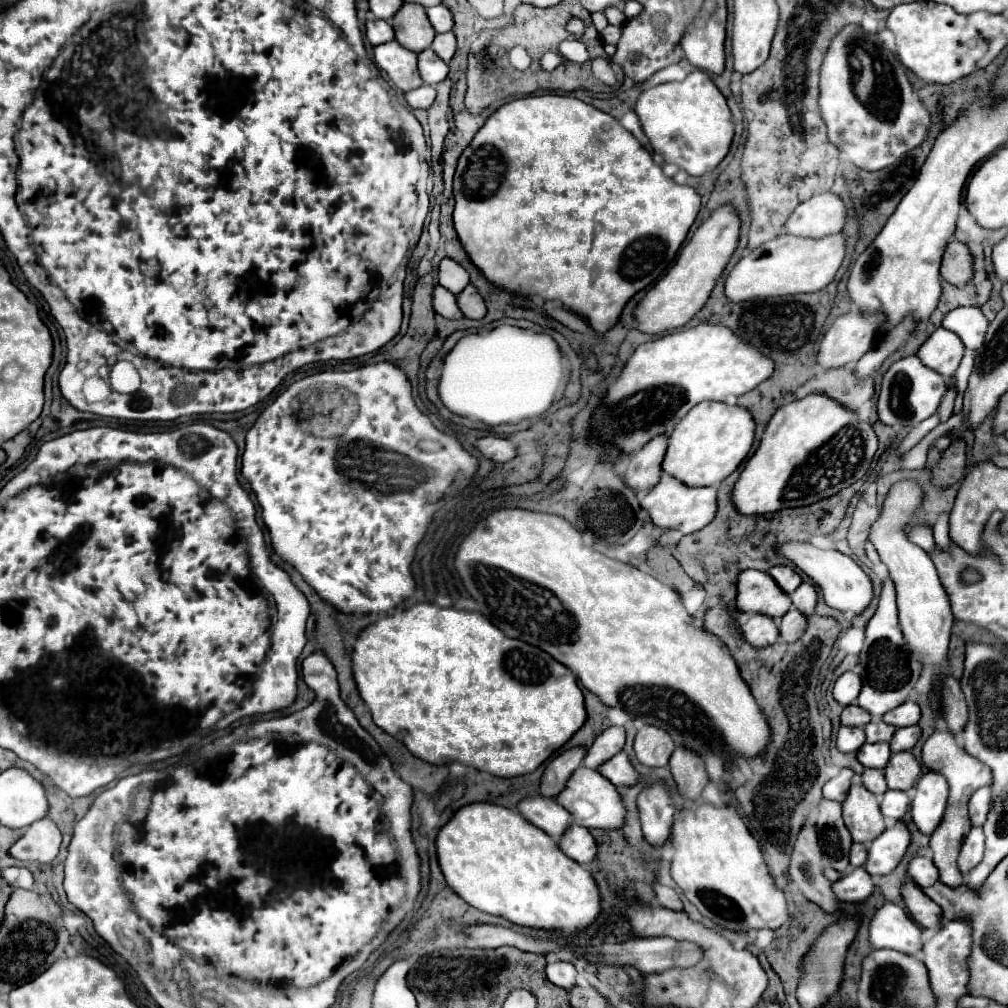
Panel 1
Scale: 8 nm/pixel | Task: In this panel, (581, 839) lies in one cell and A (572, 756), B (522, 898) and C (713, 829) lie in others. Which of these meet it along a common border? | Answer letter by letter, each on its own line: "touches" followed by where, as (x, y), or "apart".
A: apart
B: touches (570, 857)
C: apart

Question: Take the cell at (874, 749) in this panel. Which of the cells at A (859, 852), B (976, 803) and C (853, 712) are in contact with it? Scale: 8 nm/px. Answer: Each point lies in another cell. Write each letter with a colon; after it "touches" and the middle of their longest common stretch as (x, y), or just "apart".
A: apart
B: apart
C: apart

